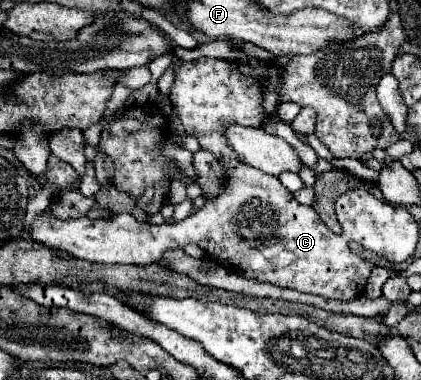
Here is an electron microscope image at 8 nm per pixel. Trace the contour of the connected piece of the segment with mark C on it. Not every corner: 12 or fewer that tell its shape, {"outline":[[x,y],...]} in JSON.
{"outline":[[232,168],[178,224],[36,216],[36,242],[148,266],[196,244],[242,278],[342,302],[370,262],[276,176]]}

